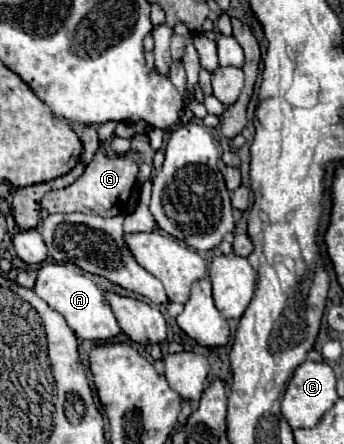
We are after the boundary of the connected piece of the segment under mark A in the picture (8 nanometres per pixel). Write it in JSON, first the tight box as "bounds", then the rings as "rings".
{"bounds":[34,262,120,342],"rings":[[[42,262],[42,266],[36,270],[36,282],[34,282],[34,292],[56,312],[64,316],[68,326],[74,330],[78,338],[84,340],[94,340],[94,342],[104,342],[112,340],[118,332],[120,326],[112,314],[110,304],[106,302],[102,290],[88,278],[84,272],[72,264],[56,264],[56,262]]]}

